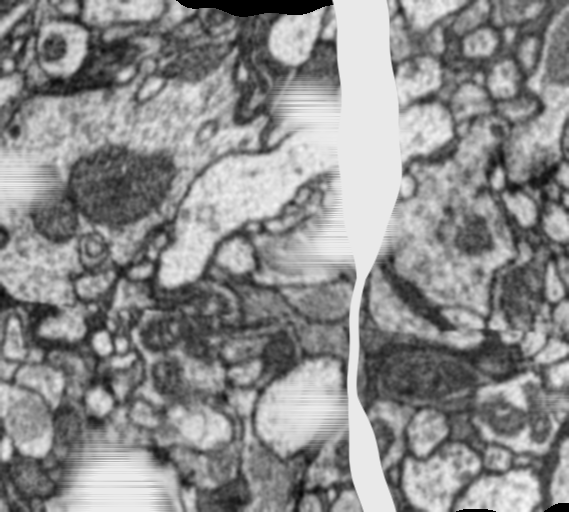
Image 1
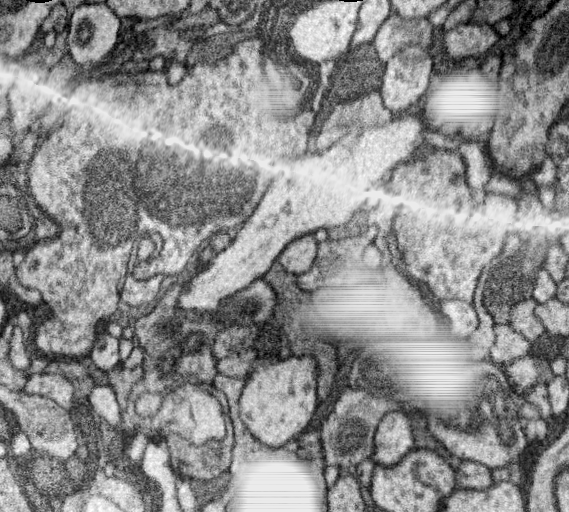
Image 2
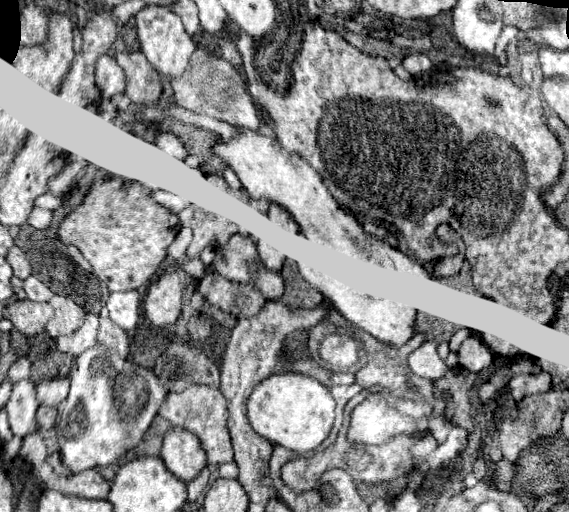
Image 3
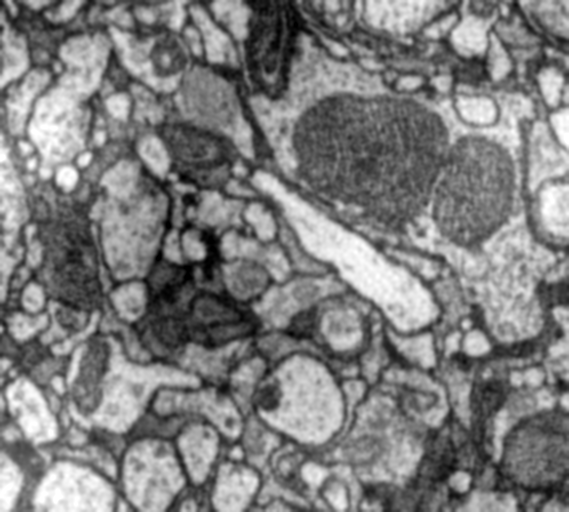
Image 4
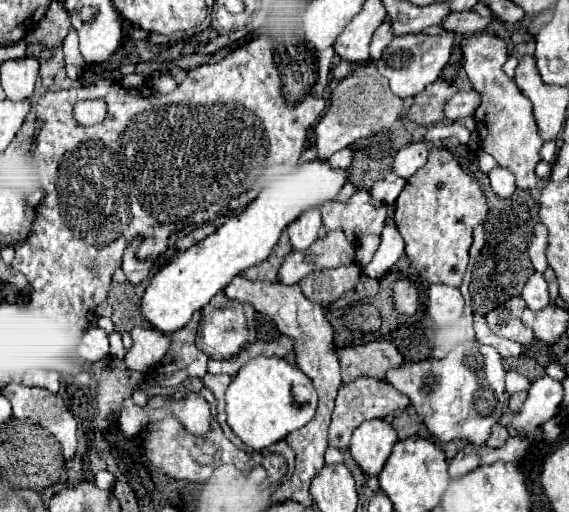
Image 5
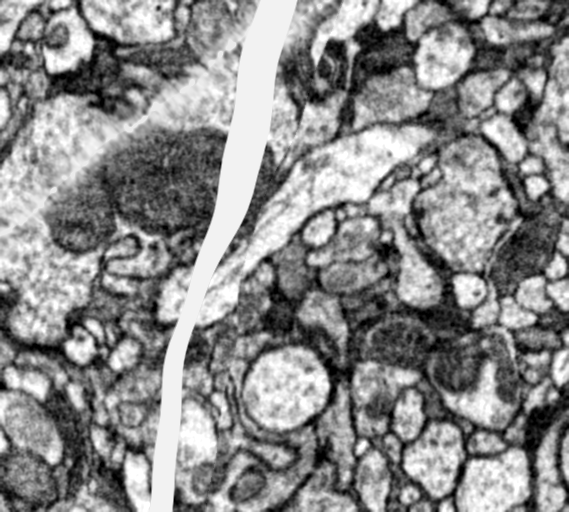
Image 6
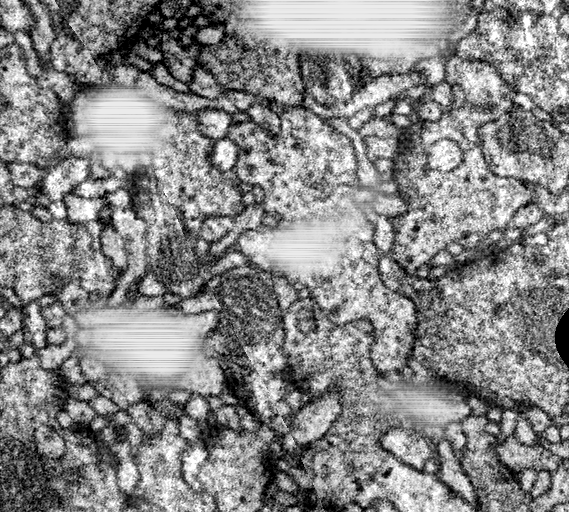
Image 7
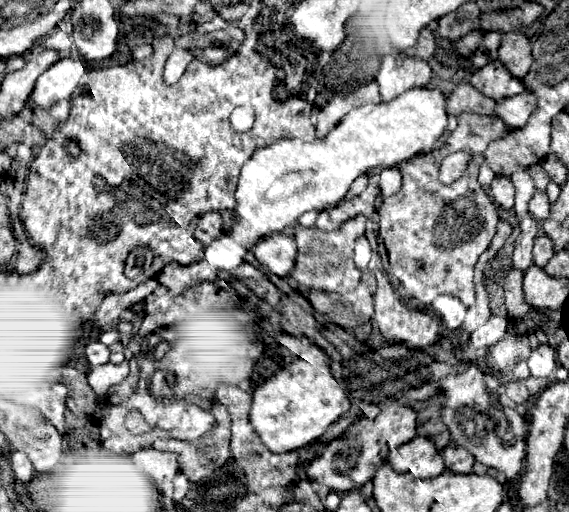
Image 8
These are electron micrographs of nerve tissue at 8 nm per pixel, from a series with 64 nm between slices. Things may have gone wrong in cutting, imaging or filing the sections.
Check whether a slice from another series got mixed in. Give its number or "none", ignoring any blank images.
7

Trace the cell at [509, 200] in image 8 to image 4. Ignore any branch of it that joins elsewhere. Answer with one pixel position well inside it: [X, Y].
[66, 177]

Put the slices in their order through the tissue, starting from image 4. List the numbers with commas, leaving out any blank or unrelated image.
4, 5, 3, 6, 2, 1, 8

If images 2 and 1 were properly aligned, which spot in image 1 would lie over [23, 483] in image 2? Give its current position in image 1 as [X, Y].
[3, 480]

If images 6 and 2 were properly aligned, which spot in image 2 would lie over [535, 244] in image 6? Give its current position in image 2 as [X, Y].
[521, 268]

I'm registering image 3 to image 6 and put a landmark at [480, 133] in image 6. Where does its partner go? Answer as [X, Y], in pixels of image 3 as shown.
[125, 122]

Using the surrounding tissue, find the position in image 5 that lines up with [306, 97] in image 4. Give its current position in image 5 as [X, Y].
[262, 97]

